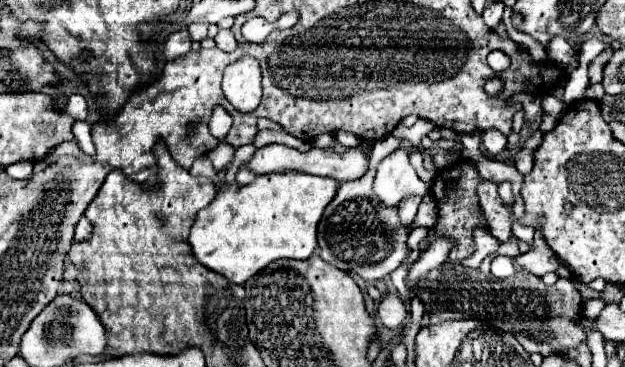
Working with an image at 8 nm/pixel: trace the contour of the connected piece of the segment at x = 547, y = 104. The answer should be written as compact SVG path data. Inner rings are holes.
M548 94L548 96L542 98L542 110L544 110L544 114L550 114L554 118L560 118L566 110L566 104L560 102L558 98L554 98L552 94Z

